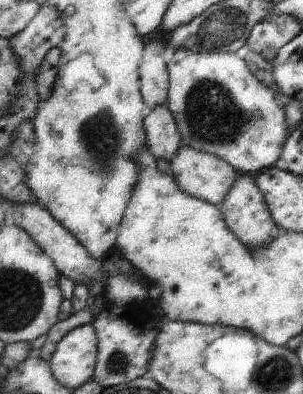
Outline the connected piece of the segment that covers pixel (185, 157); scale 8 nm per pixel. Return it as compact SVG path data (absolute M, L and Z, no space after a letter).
M182 145L176 155L170 159L170 162L172 164L172 177L183 192L216 206L224 201L226 194L236 183L239 174L222 158L195 150L187 145Z

